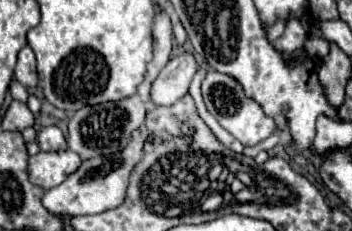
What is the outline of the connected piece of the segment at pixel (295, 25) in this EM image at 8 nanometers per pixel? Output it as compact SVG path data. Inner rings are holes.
M290 18L286 22L286 30L280 38L271 42L272 46L278 46L278 50L282 50L282 54L290 56L294 50L302 48L306 40L306 28L300 24L300 20Z

